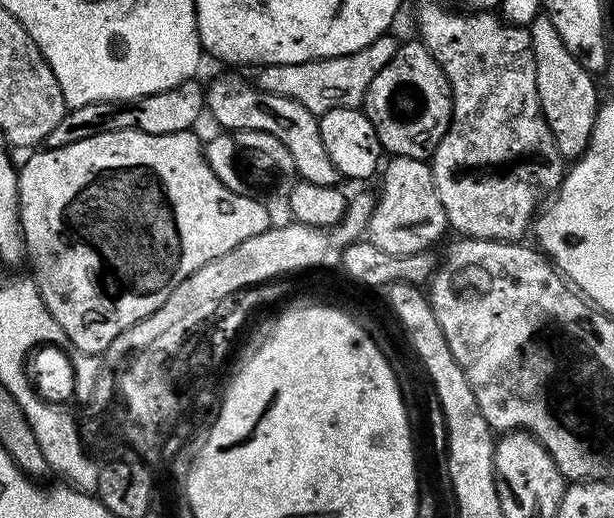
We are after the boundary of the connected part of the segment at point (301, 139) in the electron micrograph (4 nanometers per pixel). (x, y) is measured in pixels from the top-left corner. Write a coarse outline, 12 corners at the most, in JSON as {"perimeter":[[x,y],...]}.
{"perimeter":[[241,77],[208,82],[225,131],[263,131],[291,151],[296,176],[337,185],[318,114]]}

